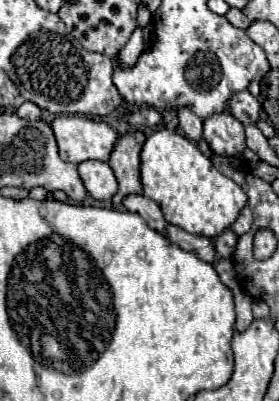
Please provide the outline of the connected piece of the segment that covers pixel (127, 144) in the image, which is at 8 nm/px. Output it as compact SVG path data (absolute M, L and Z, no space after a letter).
M142 131L124 133L118 137L114 151L108 159L108 165L112 167L116 179L118 179L118 191L110 199L114 207L122 205L122 199L130 193L142 193L140 185L140 151L146 141L146 135Z

